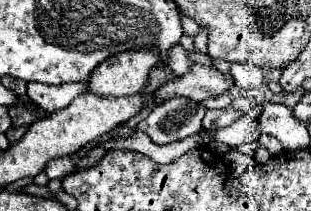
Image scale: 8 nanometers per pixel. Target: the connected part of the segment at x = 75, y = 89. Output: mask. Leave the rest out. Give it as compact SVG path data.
M71 82L71 84L59 84L59 86L49 86L49 84L29 84L27 86L27 96L41 106L45 112L55 112L81 94L87 92L87 82Z

